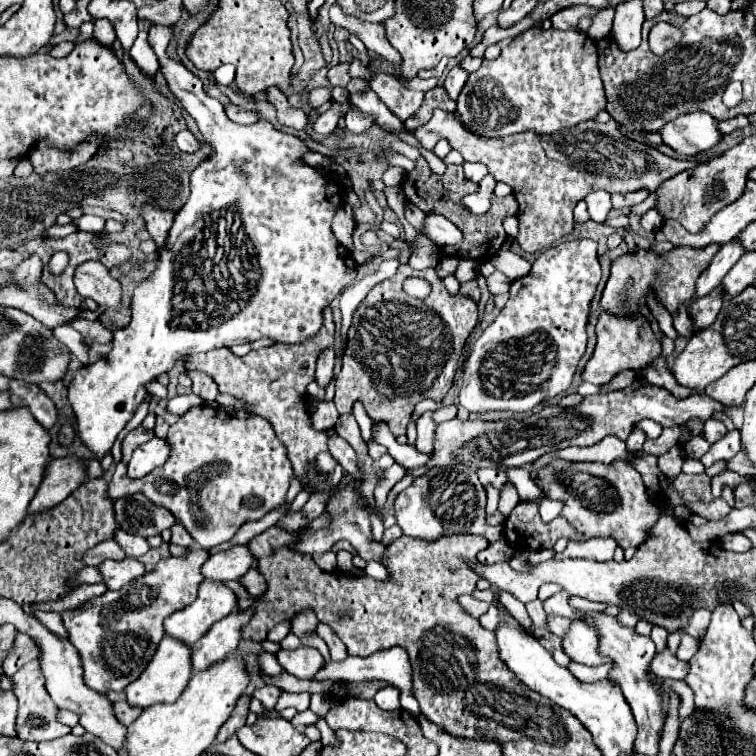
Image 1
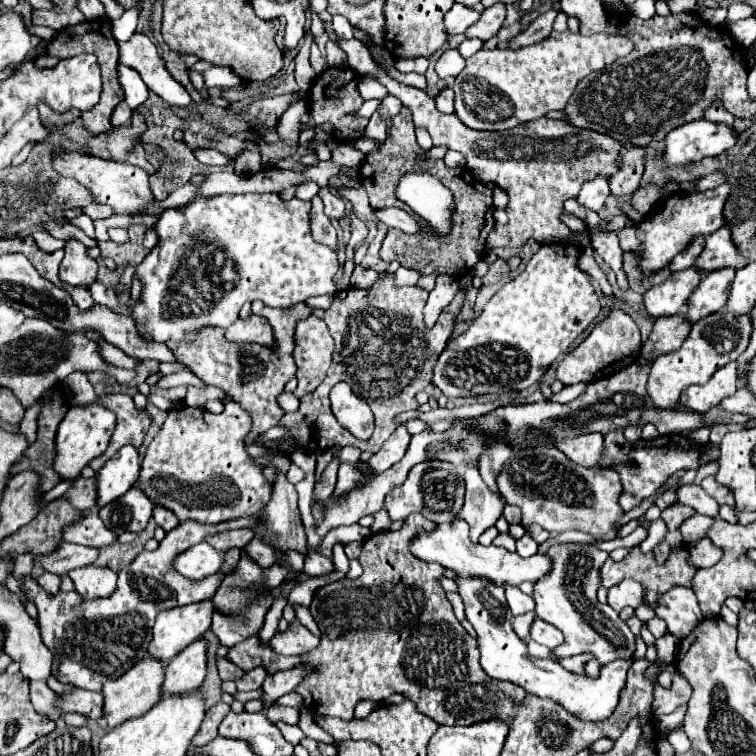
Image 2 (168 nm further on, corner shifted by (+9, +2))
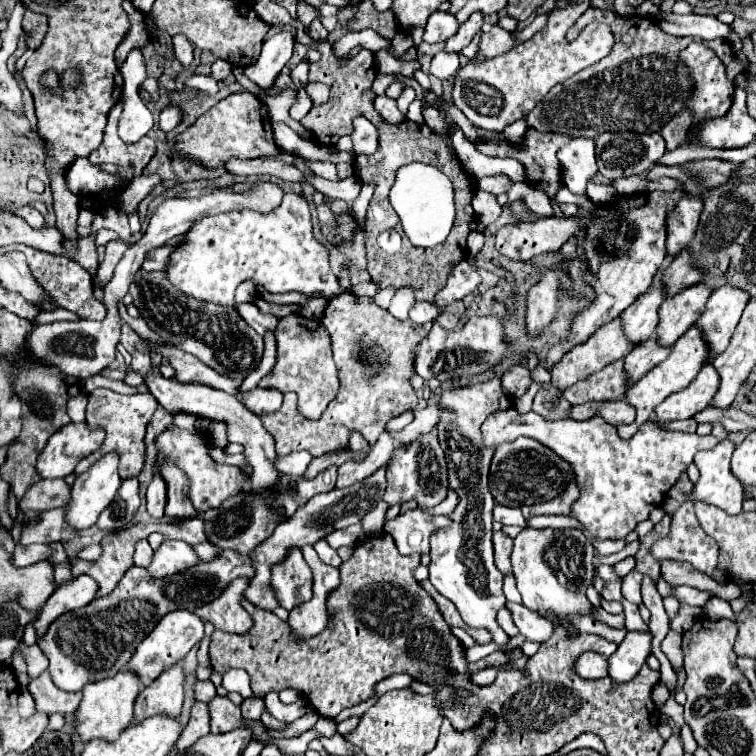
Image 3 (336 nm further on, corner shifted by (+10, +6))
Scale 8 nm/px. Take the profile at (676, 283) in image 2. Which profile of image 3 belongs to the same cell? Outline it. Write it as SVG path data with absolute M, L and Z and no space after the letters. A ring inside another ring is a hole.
M660 286L642 294L630 308L622 312L622 330L632 346L638 346L654 336L662 300L666 300L666 290Z

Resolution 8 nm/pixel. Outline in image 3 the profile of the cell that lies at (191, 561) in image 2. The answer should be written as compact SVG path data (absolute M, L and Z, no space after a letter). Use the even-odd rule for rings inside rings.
M164 540L158 550L154 550L154 558L146 568L154 578L166 578L176 572L182 572L200 562L190 544L182 540Z

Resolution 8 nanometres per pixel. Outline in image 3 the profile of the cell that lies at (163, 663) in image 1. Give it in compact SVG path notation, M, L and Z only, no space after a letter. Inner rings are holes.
M120 672L112 678L90 682L86 688L82 688L82 704L78 706L78 712L74 712L74 732L82 742L102 738L102 740L116 740L124 728L132 722L134 714L134 702L140 692L140 680L134 672Z

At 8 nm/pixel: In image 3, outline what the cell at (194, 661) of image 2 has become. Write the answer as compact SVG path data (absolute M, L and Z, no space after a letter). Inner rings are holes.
M176 664L162 672L154 684L144 688L138 694L138 700L134 704L134 720L132 724L138 724L150 716L180 716L182 710L182 700L184 700L184 672L182 666Z

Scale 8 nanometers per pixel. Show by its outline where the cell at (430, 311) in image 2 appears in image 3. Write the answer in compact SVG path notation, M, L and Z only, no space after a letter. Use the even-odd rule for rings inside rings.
M416 302L414 308L410 310L410 320L416 324L424 322L434 322L438 318L438 310L432 302Z

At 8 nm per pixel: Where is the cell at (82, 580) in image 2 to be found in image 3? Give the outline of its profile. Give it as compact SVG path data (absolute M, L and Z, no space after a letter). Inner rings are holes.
M78 576L72 578L70 582L66 582L64 586L60 586L58 590L54 590L54 594L50 596L50 600L46 600L40 618L34 622L36 628L36 636L44 636L46 630L50 628L50 624L70 612L70 610L78 610L86 604L90 604L94 600L94 594L98 592L98 584L90 578L90 576Z

